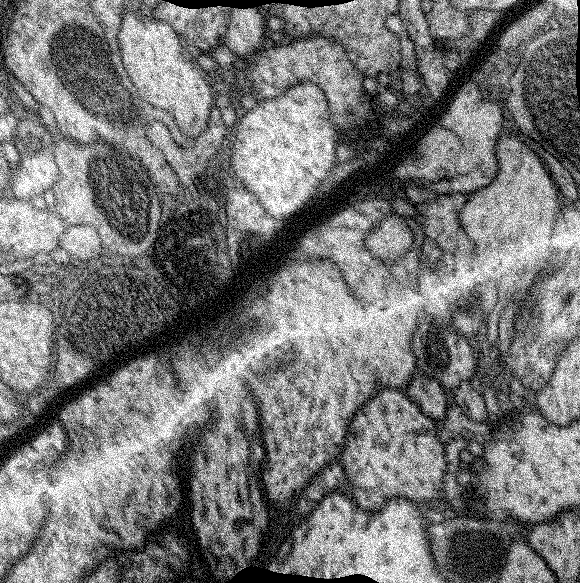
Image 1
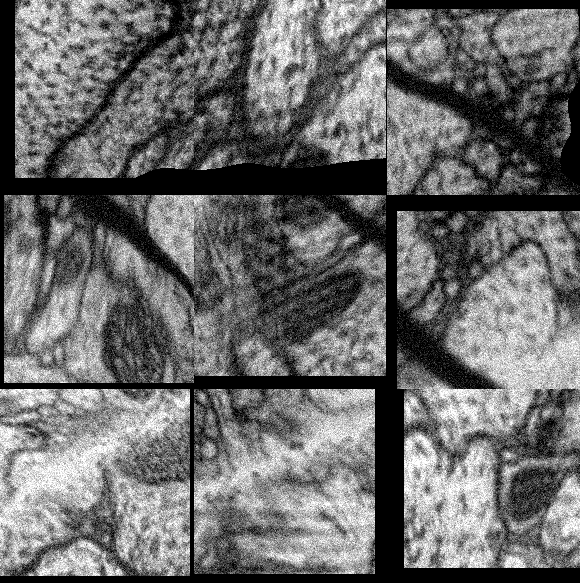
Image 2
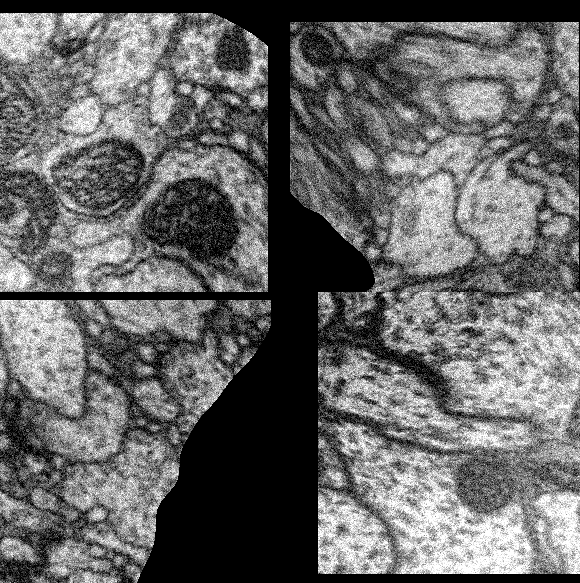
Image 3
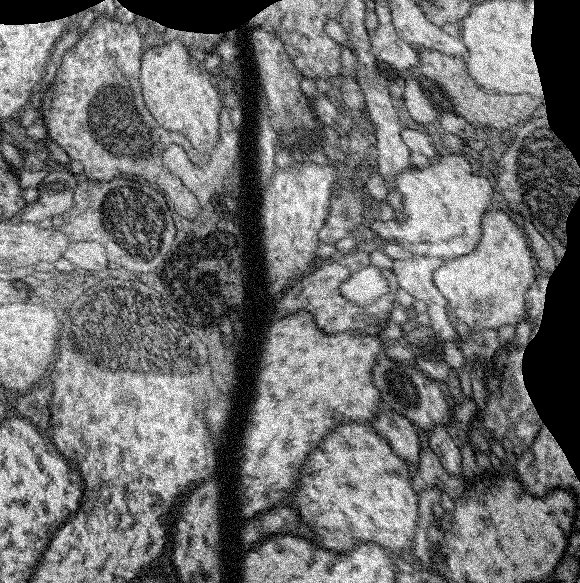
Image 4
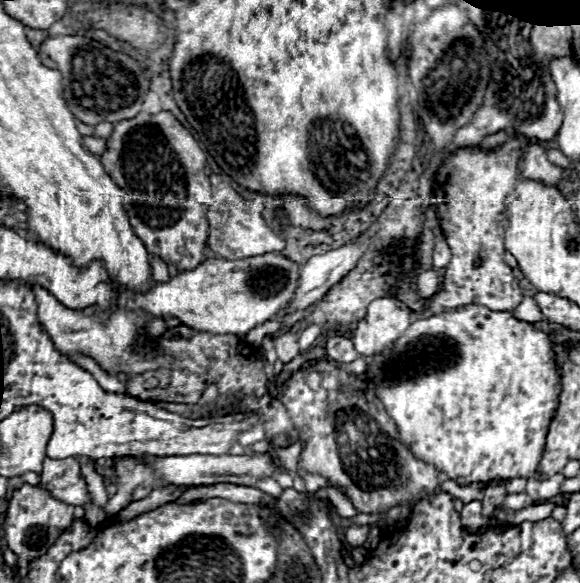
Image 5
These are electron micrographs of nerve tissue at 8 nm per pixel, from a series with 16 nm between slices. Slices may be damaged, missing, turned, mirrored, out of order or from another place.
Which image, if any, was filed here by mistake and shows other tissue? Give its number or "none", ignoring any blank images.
5

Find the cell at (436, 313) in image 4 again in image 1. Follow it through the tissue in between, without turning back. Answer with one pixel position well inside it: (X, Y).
(441, 216)

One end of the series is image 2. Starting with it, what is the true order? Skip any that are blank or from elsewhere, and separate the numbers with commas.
2, 1, 4, 3

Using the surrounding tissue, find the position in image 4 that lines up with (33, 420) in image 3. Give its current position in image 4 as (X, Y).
(292, 128)

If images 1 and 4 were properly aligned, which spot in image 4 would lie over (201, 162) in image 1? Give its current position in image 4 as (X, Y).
(218, 180)

